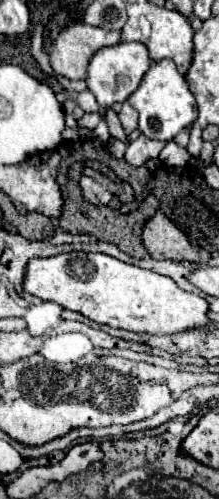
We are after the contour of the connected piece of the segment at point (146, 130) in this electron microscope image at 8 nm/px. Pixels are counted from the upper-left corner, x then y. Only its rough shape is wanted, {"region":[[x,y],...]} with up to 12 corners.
{"region":[[171,60],[155,62],[127,102],[139,130],[169,142],[197,118]]}

